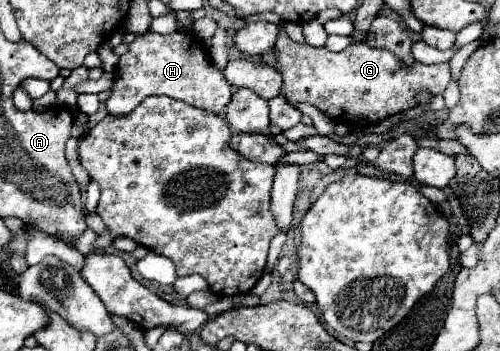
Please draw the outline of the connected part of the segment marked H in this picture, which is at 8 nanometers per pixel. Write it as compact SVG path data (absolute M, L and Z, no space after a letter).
M148 30L138 34L128 52L120 56L118 68L114 72L114 88L106 100L106 108L112 116L124 116L132 112L146 96L164 94L206 112L220 114L230 102L230 88L232 86L224 80L222 70L212 62L210 54L194 32L176 30L164 36Z

